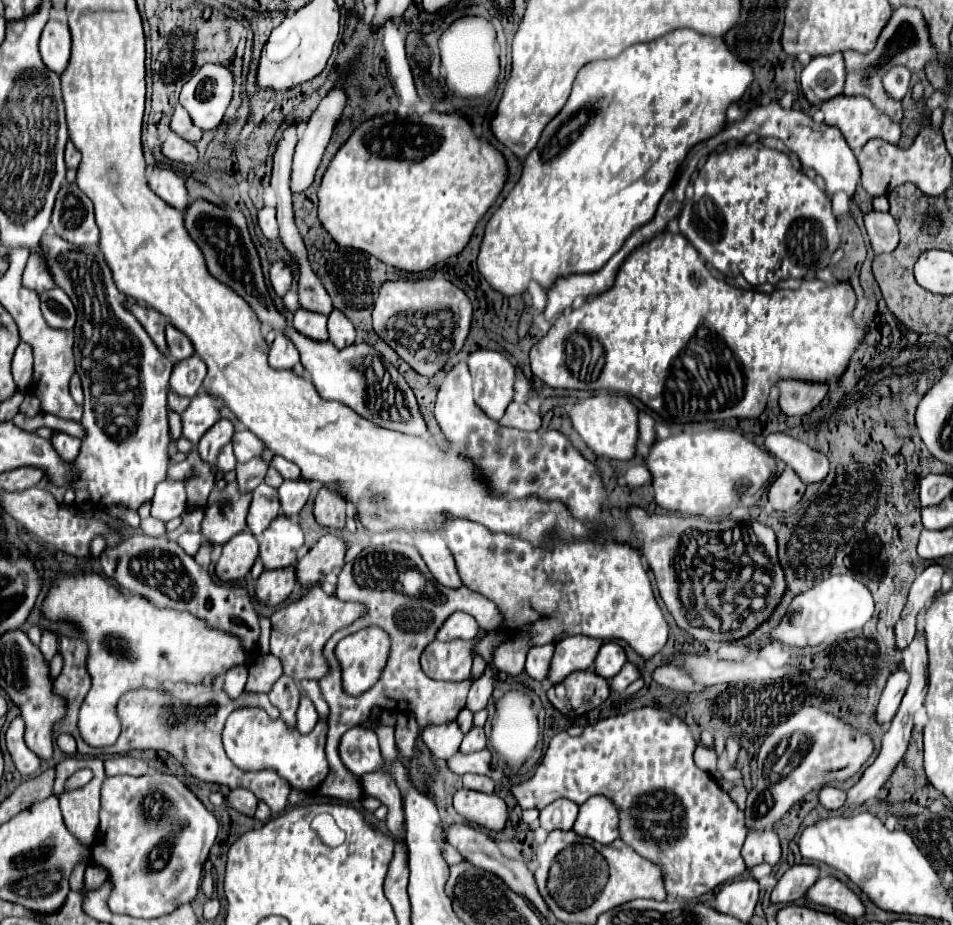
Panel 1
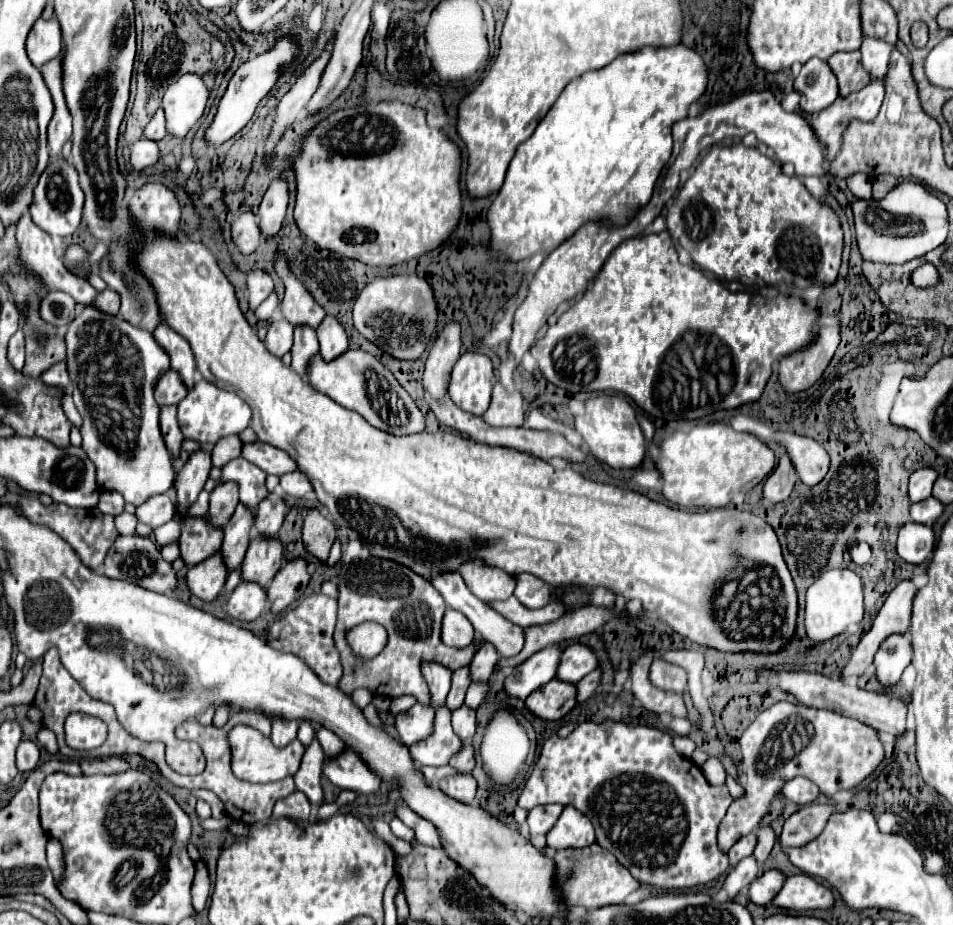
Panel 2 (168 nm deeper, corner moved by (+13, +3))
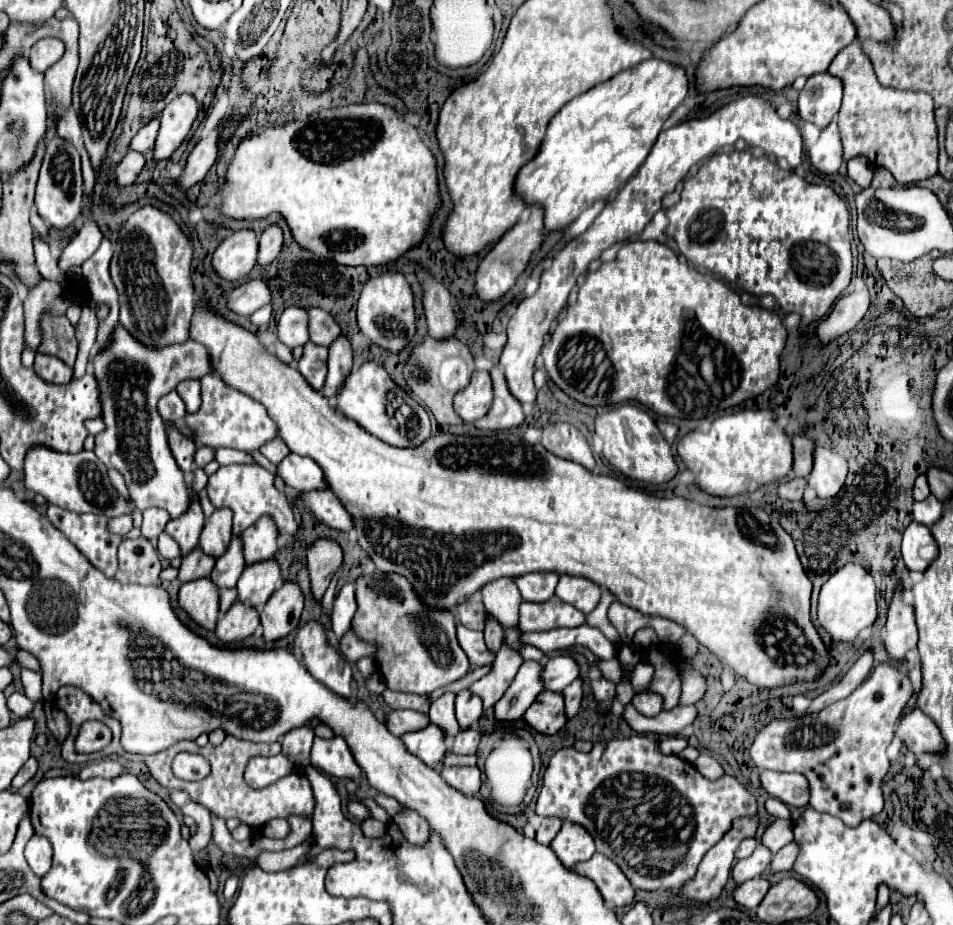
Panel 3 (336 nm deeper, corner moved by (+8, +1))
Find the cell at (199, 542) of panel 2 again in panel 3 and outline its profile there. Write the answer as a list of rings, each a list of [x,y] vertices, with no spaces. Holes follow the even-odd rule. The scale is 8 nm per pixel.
[[[199,548],[193,550],[189,556],[185,556],[181,560],[181,568],[179,568],[179,576],[177,580],[181,584],[185,582],[193,582],[193,580],[199,580],[199,578],[207,578],[211,574],[215,566],[215,560],[207,554],[203,554]]]

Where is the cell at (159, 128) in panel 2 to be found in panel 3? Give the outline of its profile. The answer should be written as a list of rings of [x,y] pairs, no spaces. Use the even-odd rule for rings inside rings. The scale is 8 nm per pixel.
[[[153,118],[149,124],[145,124],[145,126],[133,136],[129,148],[135,150],[135,152],[145,154],[147,150],[153,148],[153,144],[155,144],[155,136],[157,136],[157,130],[159,130],[159,120]]]

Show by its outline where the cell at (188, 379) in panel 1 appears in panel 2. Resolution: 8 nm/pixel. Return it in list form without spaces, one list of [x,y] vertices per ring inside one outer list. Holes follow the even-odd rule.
[[[168,370],[156,384],[154,398],[160,406],[166,404],[178,404],[188,394],[188,388],[184,388],[184,382],[180,380],[180,374],[174,370]]]

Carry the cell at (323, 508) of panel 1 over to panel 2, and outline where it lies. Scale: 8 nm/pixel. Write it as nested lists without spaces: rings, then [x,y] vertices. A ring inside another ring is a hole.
[[[310,508],[306,512],[306,518],[304,518],[302,538],[304,538],[304,544],[306,544],[308,552],[312,556],[316,556],[318,560],[326,562],[330,546],[336,538],[336,530],[334,530],[334,524],[320,510]]]

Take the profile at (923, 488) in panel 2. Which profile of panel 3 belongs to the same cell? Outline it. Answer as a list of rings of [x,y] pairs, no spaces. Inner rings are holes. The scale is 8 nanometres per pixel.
[[[921,474],[917,480],[915,480],[915,486],[913,486],[913,498],[915,500],[925,500],[929,496],[929,486],[927,486],[927,478]]]

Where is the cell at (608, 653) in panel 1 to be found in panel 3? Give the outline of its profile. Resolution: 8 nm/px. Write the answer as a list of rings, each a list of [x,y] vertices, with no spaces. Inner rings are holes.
[[[555,656],[543,662],[541,674],[543,674],[545,690],[561,692],[565,686],[569,686],[579,676],[579,666],[569,656]]]

